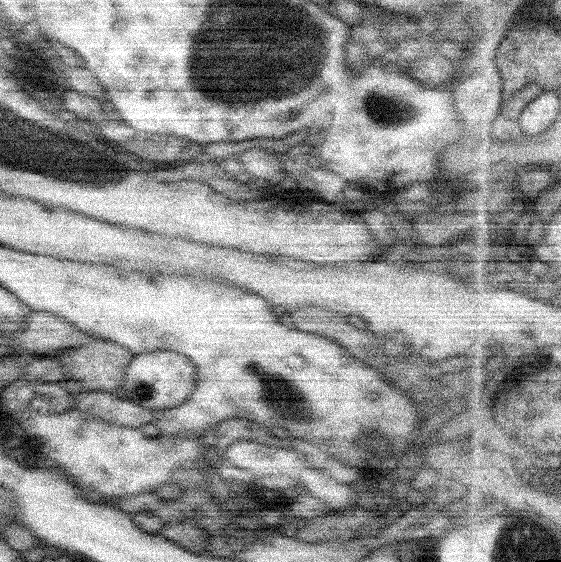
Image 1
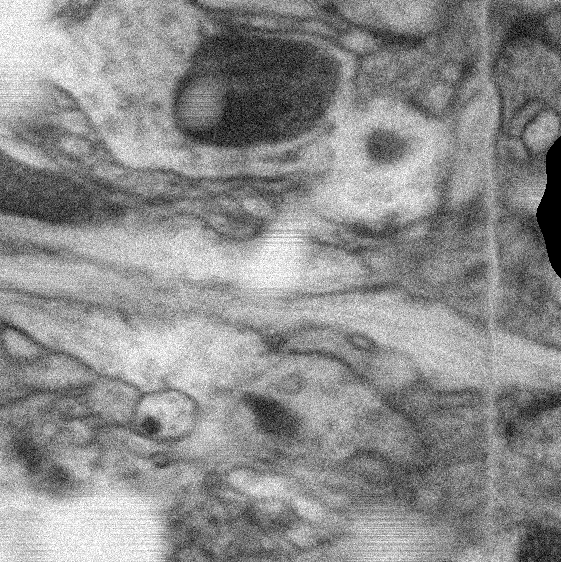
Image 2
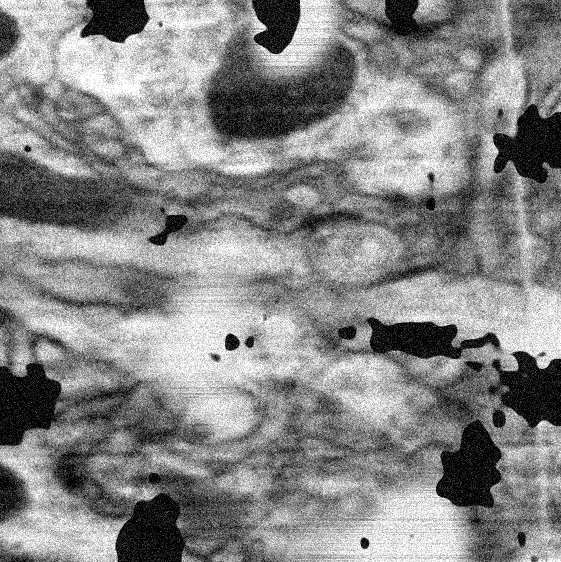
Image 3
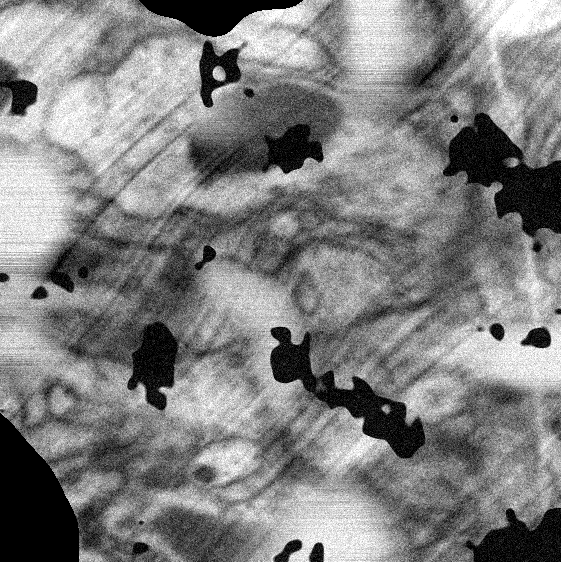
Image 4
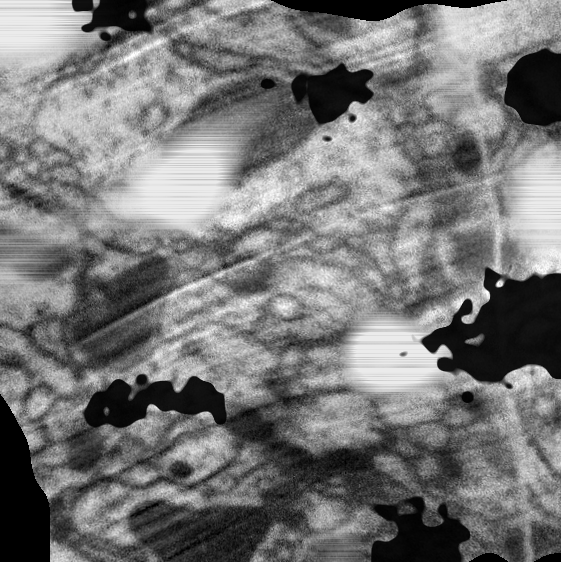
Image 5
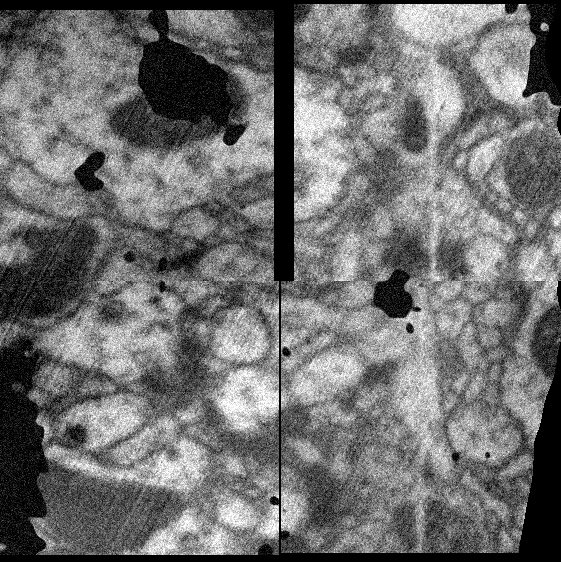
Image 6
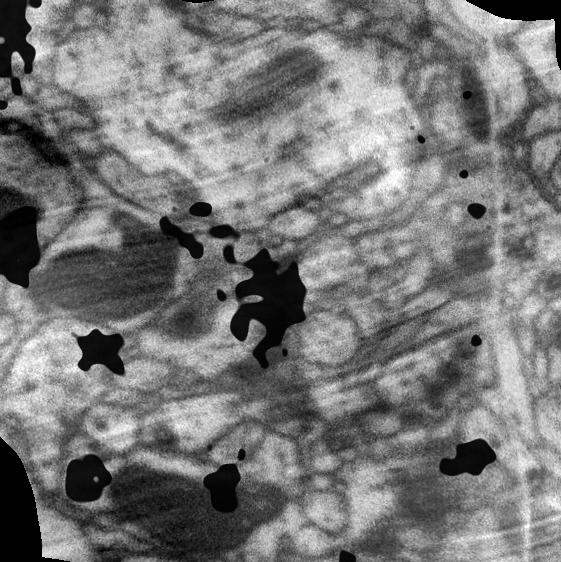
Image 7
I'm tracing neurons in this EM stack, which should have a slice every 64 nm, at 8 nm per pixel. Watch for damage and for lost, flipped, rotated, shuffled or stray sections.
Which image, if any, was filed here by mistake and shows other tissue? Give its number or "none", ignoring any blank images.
none

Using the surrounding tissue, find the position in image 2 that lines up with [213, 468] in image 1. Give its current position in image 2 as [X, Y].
[213, 492]

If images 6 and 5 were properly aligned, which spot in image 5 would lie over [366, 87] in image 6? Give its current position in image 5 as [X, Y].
[415, 104]

